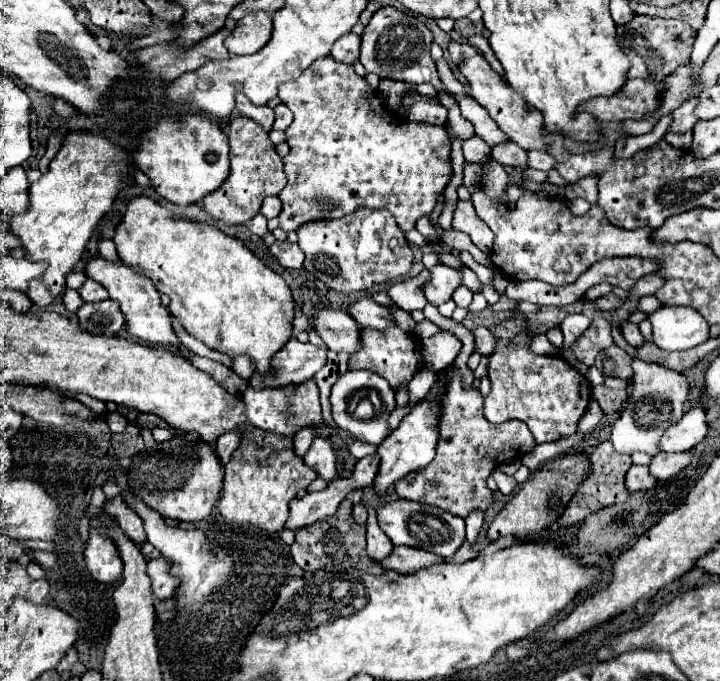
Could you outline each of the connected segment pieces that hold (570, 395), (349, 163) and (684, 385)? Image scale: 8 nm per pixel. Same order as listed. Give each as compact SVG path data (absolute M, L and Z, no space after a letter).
M519 315L511 317L509 321L503 321L495 327L495 337L499 339L499 347L489 355L489 379L491 379L491 391L485 397L485 417L493 423L519 419L523 421L529 431L533 433L537 443L555 441L561 435L571 435L577 431L577 425L591 401L591 385L589 381L573 369L563 357L557 355L535 355L529 351L529 347L511 347L507 341L511 339L511 321L523 321Z
M331 57L317 59L299 79L281 85L279 99L295 117L285 131L291 151L283 157L287 185L279 193L279 199L283 197L283 209L279 213L279 227L283 231L295 231L303 223L321 217L343 217L355 207L387 209L403 231L415 229L419 217L431 217L437 197L443 195L453 175L451 139L443 125L407 123L393 115L377 103L375 89L365 89L365 83L349 65L341 65Z
M629 353L629 355L633 357L633 369L635 369L633 387L621 417L613 423L611 443L617 453L631 455L635 451L643 451L649 455L657 455L661 453L659 441L663 433L667 431L667 427L671 427L671 423L675 423L685 413L689 381L683 373L665 369L657 363L645 363L637 359L635 353Z

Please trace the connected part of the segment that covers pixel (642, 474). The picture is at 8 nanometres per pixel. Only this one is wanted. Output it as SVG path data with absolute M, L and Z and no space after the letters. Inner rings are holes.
M631 465L631 469L627 471L625 477L625 485L629 491L647 491L651 487L655 487L655 477L649 473L647 467L641 465Z

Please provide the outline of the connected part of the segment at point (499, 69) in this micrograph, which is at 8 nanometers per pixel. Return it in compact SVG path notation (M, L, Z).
M475 35L468 39L469 43L476 47L484 57L487 59L488 63L491 65L491 68L497 72L499 75L504 76L504 69L496 58L493 50L491 49L488 39L482 35Z

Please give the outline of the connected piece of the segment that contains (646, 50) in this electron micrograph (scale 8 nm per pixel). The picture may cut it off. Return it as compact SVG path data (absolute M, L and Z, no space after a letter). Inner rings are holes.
M635 15L629 23L617 25L617 43L621 43L621 51L629 57L631 69L627 71L627 79L645 79L649 83L661 83L663 77L673 73L673 69L685 63L693 51L695 31L677 19L661 19ZM653 35L655 35L655 51L653 51Z

